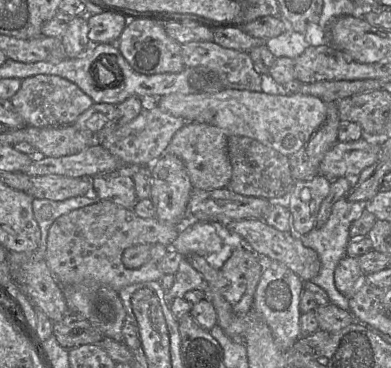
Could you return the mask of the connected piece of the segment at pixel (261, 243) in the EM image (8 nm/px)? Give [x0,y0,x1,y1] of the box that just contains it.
[222,219,321,282]

